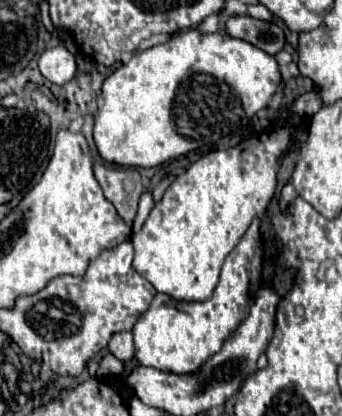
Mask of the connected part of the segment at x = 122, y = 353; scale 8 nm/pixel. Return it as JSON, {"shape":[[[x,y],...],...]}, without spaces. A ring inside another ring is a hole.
{"shape":[[[125,331],[125,333],[115,333],[109,341],[109,351],[121,359],[123,363],[127,363],[133,353],[135,353],[135,345],[133,345],[133,333],[131,331]]]}

